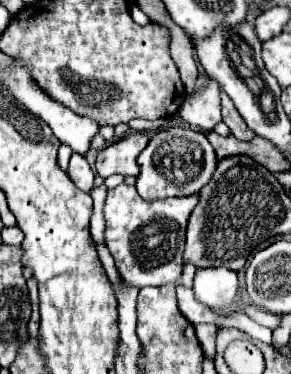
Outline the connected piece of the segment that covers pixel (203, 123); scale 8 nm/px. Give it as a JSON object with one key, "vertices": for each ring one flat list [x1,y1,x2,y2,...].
{"vertices":[[208,78,208,86,196,98,186,98,186,102,180,106,180,116,184,122,202,132,214,130,214,126,222,120,218,82]]}

